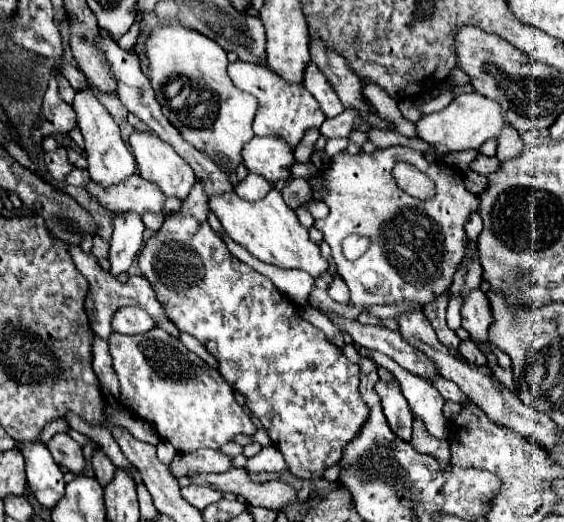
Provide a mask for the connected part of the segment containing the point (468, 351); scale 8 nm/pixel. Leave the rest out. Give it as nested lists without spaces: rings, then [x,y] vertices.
[[[466,339],[466,341],[462,341],[460,343],[460,353],[462,353],[462,357],[468,361],[468,363],[474,363],[474,365],[486,365],[486,357],[484,357],[484,353],[476,347],[476,343],[472,341],[472,339]]]

